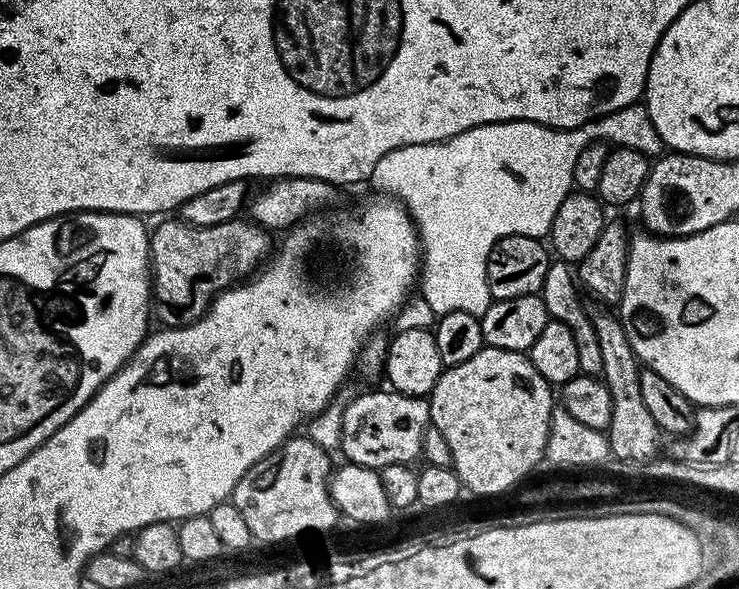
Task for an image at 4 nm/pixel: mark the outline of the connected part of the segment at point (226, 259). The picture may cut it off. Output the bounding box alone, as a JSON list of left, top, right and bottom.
[148,218,274,328]

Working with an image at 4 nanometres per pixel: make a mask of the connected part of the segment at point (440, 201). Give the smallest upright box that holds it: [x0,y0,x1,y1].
[370,102,666,317]

